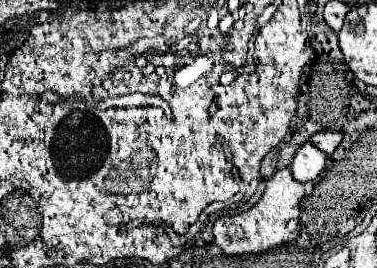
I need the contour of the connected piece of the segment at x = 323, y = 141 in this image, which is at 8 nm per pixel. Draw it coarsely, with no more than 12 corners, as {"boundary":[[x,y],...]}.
{"boundary":[[320,132],[310,138],[318,150],[332,154],[342,140],[340,132]]}

